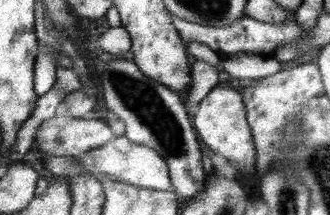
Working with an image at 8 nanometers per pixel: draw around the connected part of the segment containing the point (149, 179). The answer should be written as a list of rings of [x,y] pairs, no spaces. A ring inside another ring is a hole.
[[[125,135],[116,136],[104,145],[91,149],[80,156],[80,159],[76,158],[76,161],[82,165],[82,169],[86,169],[94,175],[106,175],[108,179],[114,179],[114,181],[120,181],[135,187],[157,191],[173,191],[170,184],[170,175],[168,175],[168,165],[162,159],[162,155],[158,155],[150,147],[132,143]]]

